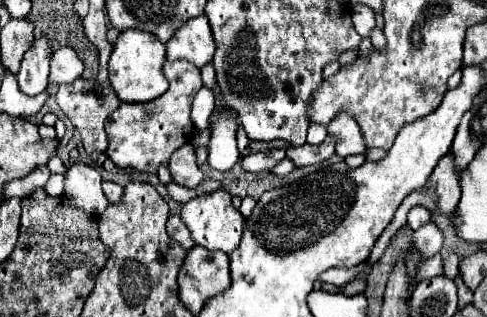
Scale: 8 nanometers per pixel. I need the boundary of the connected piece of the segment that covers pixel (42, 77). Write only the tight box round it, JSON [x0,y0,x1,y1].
[18,37,52,95]

